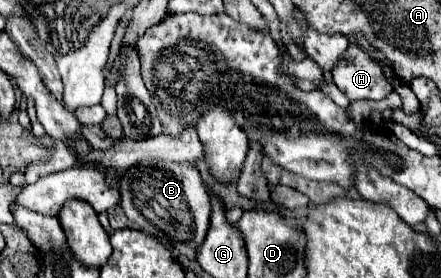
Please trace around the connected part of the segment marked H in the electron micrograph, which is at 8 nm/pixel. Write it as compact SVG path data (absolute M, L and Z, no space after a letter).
M356 44L348 46L344 58L332 68L332 76L350 100L384 100L392 92L382 66Z

